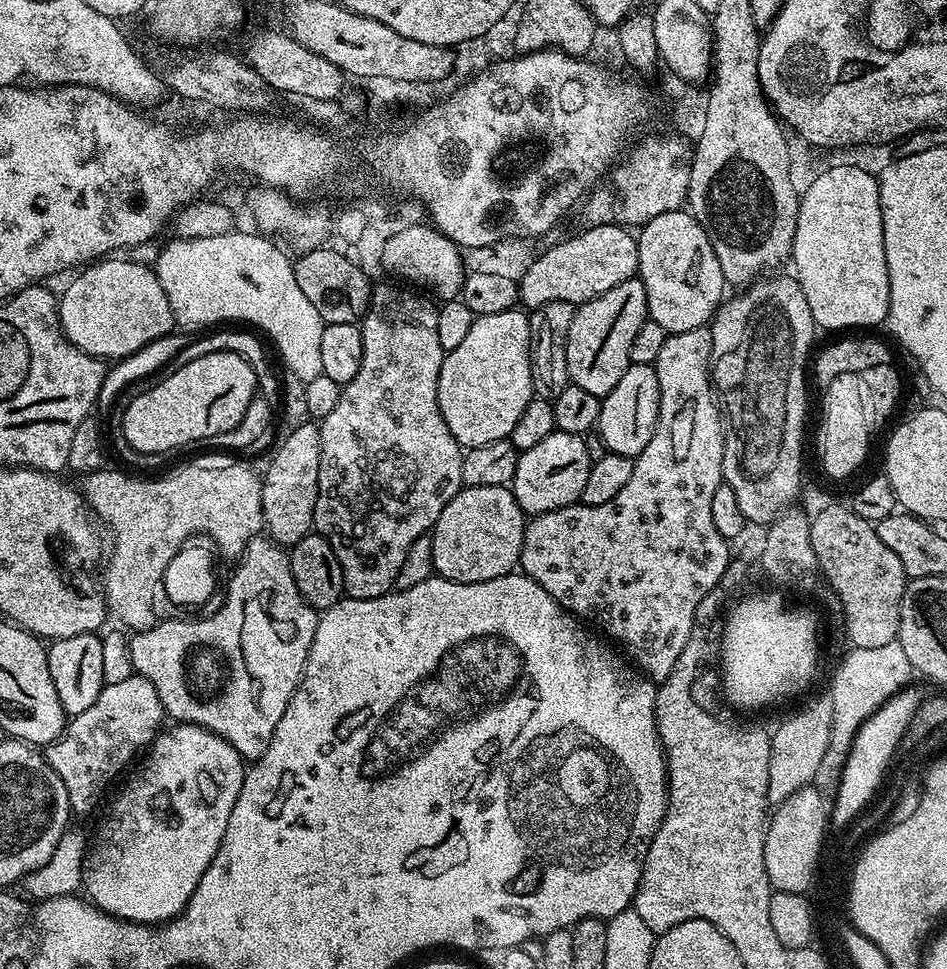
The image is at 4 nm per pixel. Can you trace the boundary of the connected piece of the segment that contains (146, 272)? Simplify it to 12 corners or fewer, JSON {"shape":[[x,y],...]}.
{"shape":[[87,265],[58,296],[64,337],[105,362],[177,327],[155,271]]}

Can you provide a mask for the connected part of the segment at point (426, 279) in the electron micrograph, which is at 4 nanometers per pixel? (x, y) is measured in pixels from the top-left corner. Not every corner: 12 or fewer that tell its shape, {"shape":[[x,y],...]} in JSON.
{"shape":[[434,226],[392,236],[383,271],[455,299],[466,267]]}

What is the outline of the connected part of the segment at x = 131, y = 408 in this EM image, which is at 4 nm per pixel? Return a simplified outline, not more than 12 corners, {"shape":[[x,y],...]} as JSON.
{"shape":[[246,358],[186,362],[131,397],[136,452],[234,430],[257,394]]}

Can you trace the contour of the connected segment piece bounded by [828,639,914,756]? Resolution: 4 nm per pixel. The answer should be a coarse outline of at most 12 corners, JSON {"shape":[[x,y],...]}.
{"shape":[[899,639],[849,647],[832,676],[829,750],[914,676]]}

